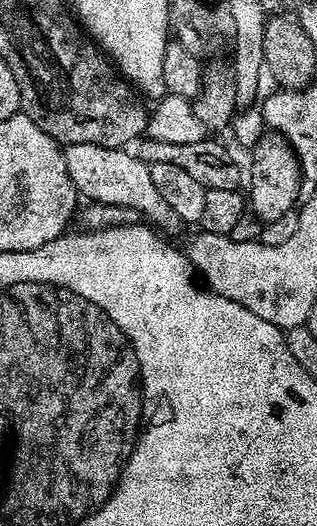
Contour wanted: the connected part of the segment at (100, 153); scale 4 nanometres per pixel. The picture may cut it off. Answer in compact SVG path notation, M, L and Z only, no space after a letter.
M78 143L64 149L66 171L70 171L70 179L74 183L77 194L81 198L97 205L117 205L123 209L132 209L141 218L150 222L157 230L181 228L182 222L170 203L162 199L158 187L154 187L154 179L150 179L150 166L141 161L135 152L127 148L111 149L94 143Z

